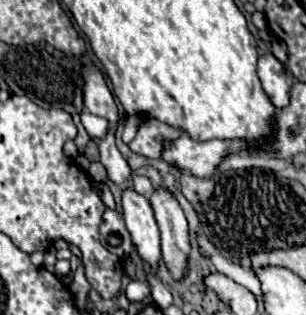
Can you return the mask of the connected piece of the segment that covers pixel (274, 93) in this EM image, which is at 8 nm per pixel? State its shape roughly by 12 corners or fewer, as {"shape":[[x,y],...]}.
{"shape":[[272,54],[260,56],[258,78],[272,104],[290,102],[286,68]]}

